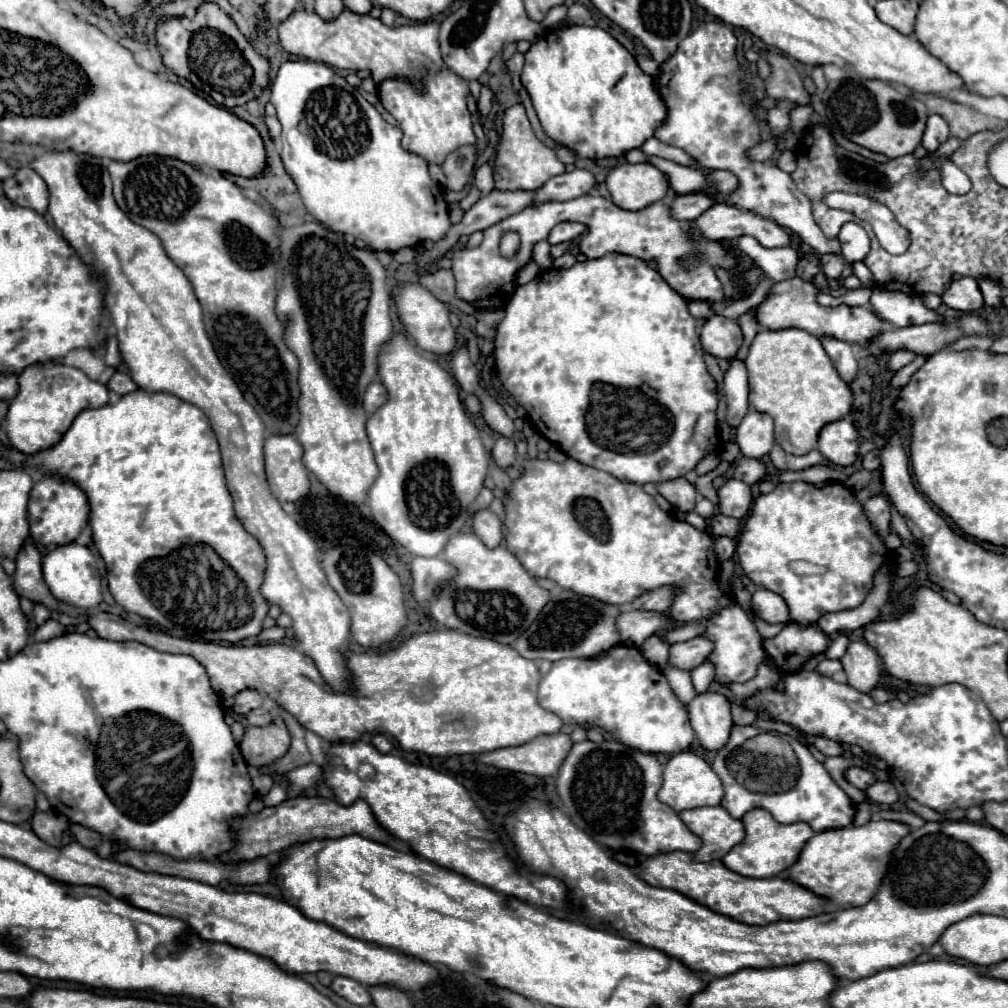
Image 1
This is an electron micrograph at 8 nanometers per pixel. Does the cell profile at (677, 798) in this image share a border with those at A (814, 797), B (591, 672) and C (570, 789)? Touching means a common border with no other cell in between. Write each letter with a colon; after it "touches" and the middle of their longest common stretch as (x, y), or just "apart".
A: touches (720, 782)
B: touches (678, 752)
C: touches (658, 791)

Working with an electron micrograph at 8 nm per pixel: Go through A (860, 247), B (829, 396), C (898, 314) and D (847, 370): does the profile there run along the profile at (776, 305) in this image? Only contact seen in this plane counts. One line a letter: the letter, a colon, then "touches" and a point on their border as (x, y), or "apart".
A: apart
B: touches (793, 328)
C: touches (877, 314)
D: touches (838, 338)

